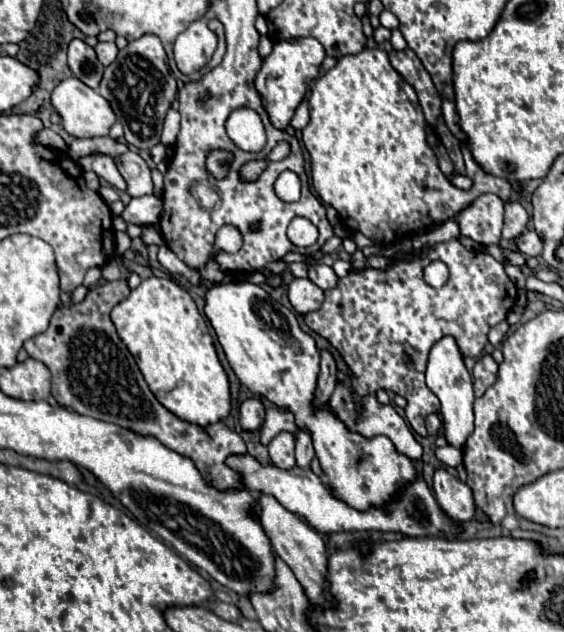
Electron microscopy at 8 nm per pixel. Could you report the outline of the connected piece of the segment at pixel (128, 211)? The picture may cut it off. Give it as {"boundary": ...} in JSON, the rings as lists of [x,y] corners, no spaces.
{"boundary":[[[143,195],[143,197],[131,199],[131,203],[121,213],[121,217],[133,225],[153,225],[159,221],[161,213],[163,213],[161,199],[153,195]]]}

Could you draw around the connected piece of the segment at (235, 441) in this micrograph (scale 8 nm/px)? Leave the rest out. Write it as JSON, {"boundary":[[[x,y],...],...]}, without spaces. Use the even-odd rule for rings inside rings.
{"boundary":[[[125,279],[91,287],[87,299],[81,303],[83,307],[71,305],[57,309],[49,327],[43,333],[27,339],[23,349],[29,353],[29,357],[39,359],[51,371],[51,395],[61,407],[71,407],[71,411],[79,415],[91,415],[95,419],[127,427],[137,435],[151,435],[159,439],[159,443],[163,443],[167,449],[189,457],[203,479],[207,479],[207,485],[215,487],[217,491],[247,489],[243,483],[239,483],[239,475],[235,475],[235,471],[231,471],[231,467],[225,463],[227,455],[243,455],[243,451],[247,451],[241,435],[231,431],[223,421],[199,427],[179,419],[165,409],[147,387],[133,355],[123,345],[109,319],[111,307],[123,301],[129,291],[131,289],[127,287]],[[213,465],[217,465],[217,473],[209,473]]]}

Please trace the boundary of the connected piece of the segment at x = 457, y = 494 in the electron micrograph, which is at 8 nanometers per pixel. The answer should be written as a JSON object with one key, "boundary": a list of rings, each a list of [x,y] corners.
{"boundary":[[[435,469],[433,493],[441,509],[455,521],[469,521],[475,513],[475,503],[471,489],[445,469]]]}

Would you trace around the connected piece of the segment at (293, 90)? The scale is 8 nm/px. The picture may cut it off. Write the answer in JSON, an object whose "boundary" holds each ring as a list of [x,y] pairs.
{"boundary":[[[313,37],[305,39],[289,39],[289,41],[277,41],[273,45],[273,51],[263,59],[263,65],[255,77],[255,89],[261,95],[263,107],[269,113],[269,119],[273,127],[285,129],[301,103],[307,83],[317,77],[317,71],[325,59],[325,51],[321,43]]]}

